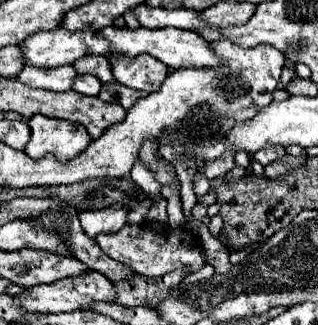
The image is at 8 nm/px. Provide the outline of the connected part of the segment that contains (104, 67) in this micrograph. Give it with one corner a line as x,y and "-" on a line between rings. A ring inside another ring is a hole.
85,55
83,59
77,59
73,63
77,73
89,73
95,75
101,83
113,83
115,77
111,73
111,63
103,55

